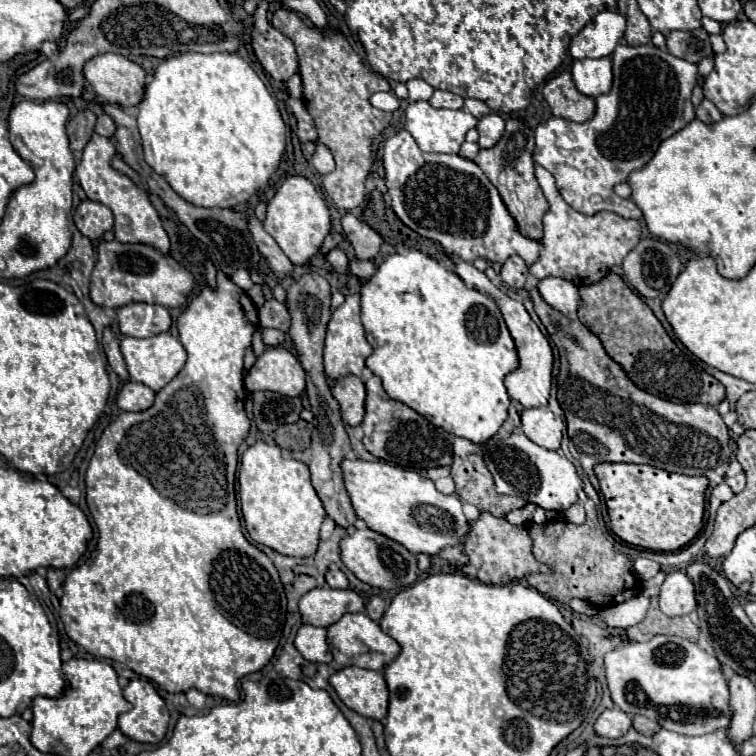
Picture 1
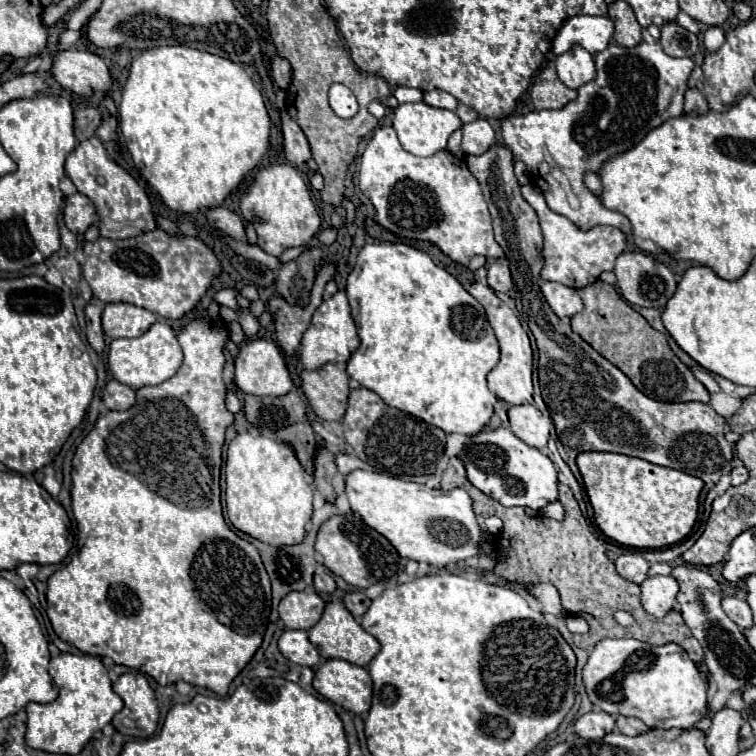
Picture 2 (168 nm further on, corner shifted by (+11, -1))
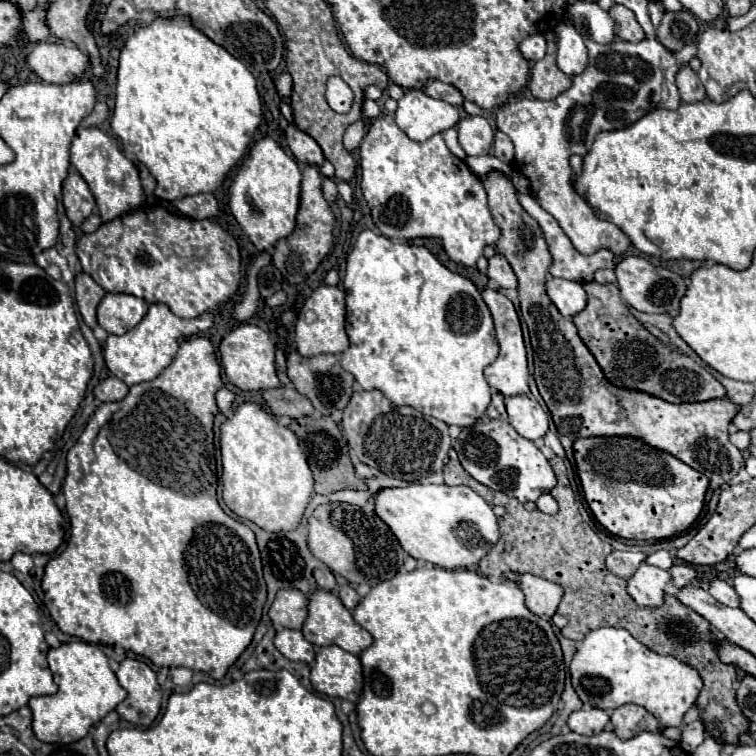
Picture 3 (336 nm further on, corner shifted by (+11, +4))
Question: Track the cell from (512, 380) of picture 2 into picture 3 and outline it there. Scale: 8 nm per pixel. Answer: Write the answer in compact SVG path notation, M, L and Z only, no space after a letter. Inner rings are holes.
M483 290L483 300L489 306L493 320L495 320L495 332L497 332L497 342L499 342L499 356L493 364L485 368L485 378L491 388L501 392L503 396L517 396L517 394L527 394L529 392L529 370L527 370L527 354L525 354L525 344L523 344L523 334L521 334L521 324L515 312L515 306L507 296L503 296L497 290Z

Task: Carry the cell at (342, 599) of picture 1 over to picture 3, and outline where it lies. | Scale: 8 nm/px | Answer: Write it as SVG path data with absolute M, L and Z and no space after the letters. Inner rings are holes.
M279 590L269 608L269 618L275 626L299 630L307 618L307 596L299 590Z

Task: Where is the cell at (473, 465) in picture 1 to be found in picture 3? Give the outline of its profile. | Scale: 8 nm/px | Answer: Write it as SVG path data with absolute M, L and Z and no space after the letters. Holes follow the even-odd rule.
M553 456L549 464L557 476L553 498L559 502L559 512L553 516L537 510L527 512L523 504L517 502L517 498L481 486L479 482L469 478L469 474L465 474L457 458L449 460L443 468L443 478L447 486L465 484L473 488L479 496L483 496L489 504L501 504L507 508L507 514L501 518L501 538L497 546L493 546L493 550L479 562L481 572L489 578L495 576L499 580L505 580L505 572L529 572L533 576L559 584L563 588L563 600L557 612L569 620L569 624L561 630L561 634L569 640L579 642L589 630L595 630L597 626L621 626L629 630L633 638L637 638L649 650L663 656L675 656L679 662L693 666L703 678L703 690L699 692L695 706L701 712L699 720L703 722L705 732L719 744L741 744L741 736L751 732L749 720L741 714L741 708L735 700L737 670L733 664L725 664L719 660L719 636L713 632L703 616L681 604L675 596L665 594L663 604L657 608L639 608L633 598L629 598L625 590L625 580L605 568L605 556L613 550L611 544L599 538L597 532L581 518L575 506L563 460L559 456Z

